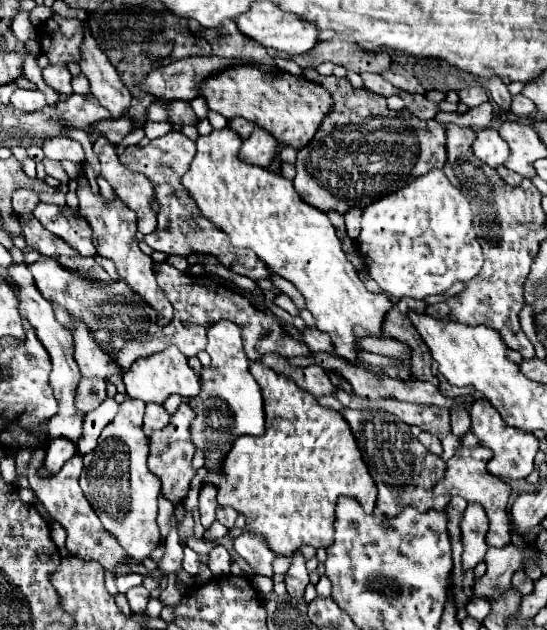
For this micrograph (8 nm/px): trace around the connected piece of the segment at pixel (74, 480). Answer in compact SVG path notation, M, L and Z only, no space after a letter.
M37 449L34 451L32 458L29 463L27 478L32 491L36 493L36 497L42 501L42 505L46 507L46 511L50 513L52 519L56 519L64 529L66 529L66 549L70 555L74 557L80 557L80 559L96 559L106 571L110 573L116 573L116 565L122 565L126 563L130 567L132 573L139 573L146 577L150 577L154 580L161 580L165 577L158 568L154 570L146 569L142 563L136 562L134 559L130 559L128 554L120 545L118 541L114 539L114 535L110 535L98 515L94 513L94 509L90 507L88 499L84 497L82 489L78 487L78 479L80 479L80 473L82 473L82 457L80 455L74 455L74 459L70 459L56 475L52 475L50 479L42 479L42 477L37 475L37 470L33 468L33 460L44 460L45 451L42 449Z

